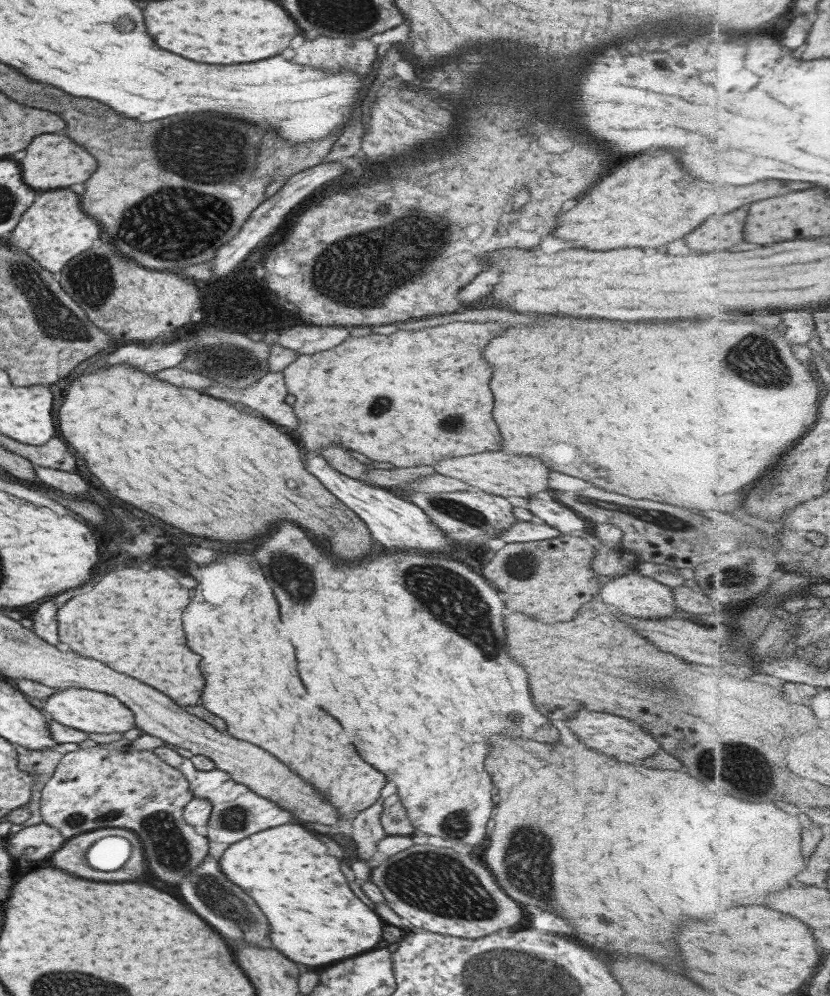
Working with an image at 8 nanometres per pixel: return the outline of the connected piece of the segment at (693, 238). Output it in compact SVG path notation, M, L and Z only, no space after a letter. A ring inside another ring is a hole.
M738 210L738 212L726 214L726 218L722 218L722 216L708 218L690 236L686 236L686 242L688 242L688 246L692 250L704 250L704 252L710 252L710 250L726 250L726 248L738 246L738 244L744 242L744 230L746 230L748 216L750 216L750 210Z

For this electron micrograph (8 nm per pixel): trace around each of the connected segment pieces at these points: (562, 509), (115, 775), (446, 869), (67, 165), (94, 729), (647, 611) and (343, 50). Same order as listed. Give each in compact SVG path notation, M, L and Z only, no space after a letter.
M532 496L528 500L527 509L539 518L540 522L559 530L562 534L584 534L586 518L556 500L546 501Z
M97 746L62 756L41 790L39 811L43 823L58 829L65 839L86 834L90 830L102 830L102 826L134 831L143 844L150 872L162 882L180 884L184 876L198 868L208 855L209 840L196 833L194 826L188 824L183 817L185 806L193 797L186 777L154 755L154 752L139 752L132 746L117 750L104 750Z
M413 845L389 856L372 870L372 882L380 888L386 904L414 928L422 928L436 934L448 934L458 938L480 938L502 928L512 928L522 920L520 906L508 898L494 882L489 869L470 855L460 855L452 848L435 845Z
M48 134L36 136L32 144L26 148L26 156L22 158L22 178L30 188L50 190L50 188L68 188L72 184L82 184L96 170L96 160L78 144L74 144L68 136Z
M77 687L60 688L44 701L42 711L50 719L56 720L62 726L68 726L87 732L88 734L123 734L135 728L134 714L130 708L126 708L118 698L97 691L85 690Z
M626 572L624 575L611 577L609 582L601 584L599 597L611 605L620 614L639 619L665 619L682 615L675 605L672 588L642 575L640 572Z
M318 36L316 40L306 40L302 46L294 48L292 62L310 64L326 70L354 70L360 76L370 72L376 58L376 45L369 38L332 38Z

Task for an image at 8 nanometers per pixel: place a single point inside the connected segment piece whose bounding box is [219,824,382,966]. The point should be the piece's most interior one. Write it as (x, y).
(316, 918)

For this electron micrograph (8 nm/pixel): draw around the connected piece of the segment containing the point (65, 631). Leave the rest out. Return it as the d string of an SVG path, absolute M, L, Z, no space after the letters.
M122 568L108 572L88 594L70 598L58 610L59 640L66 642L74 652L82 656L96 658L122 674L128 674L132 678L138 678L140 682L146 682L148 686L154 686L156 690L174 698L174 702L178 702L180 706L192 706L200 700L204 678L198 668L200 658L188 648L186 634L182 630L182 612L190 602L188 594L188 588L182 588L174 576L160 568L154 568L150 572L138 568Z

